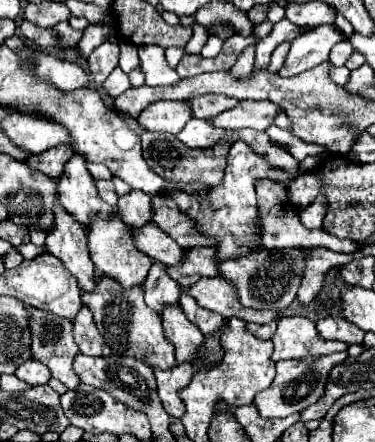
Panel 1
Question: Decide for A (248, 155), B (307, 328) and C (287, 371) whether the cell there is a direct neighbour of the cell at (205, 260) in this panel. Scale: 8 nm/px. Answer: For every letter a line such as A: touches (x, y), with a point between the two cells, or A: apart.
A: touches (216, 254)
B: apart
C: apart

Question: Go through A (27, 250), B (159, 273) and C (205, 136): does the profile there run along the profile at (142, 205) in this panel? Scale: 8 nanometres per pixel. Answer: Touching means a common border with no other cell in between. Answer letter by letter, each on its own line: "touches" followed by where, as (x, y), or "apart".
A: apart
B: apart
C: apart

